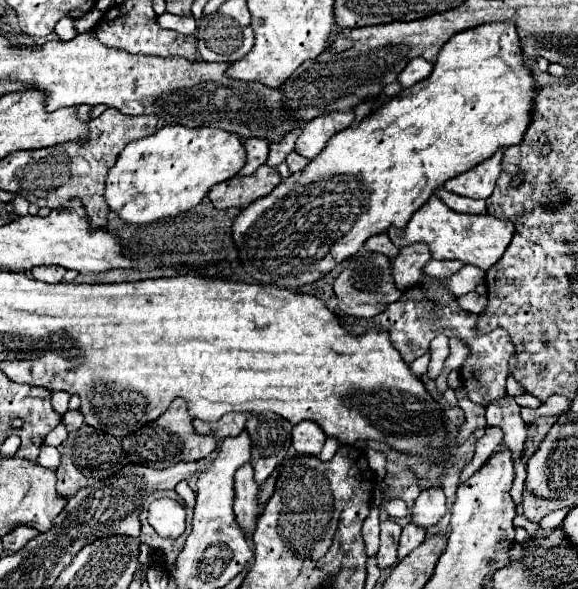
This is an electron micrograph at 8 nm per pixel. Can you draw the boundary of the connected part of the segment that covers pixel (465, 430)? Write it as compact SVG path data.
M463 387L457 389L457 399L459 399L459 407L463 409L465 413L465 423L461 425L459 429L459 439L457 443L465 441L475 429L483 429L485 427L485 409L481 409L481 405L473 405L469 399L467 399L467 393Z

